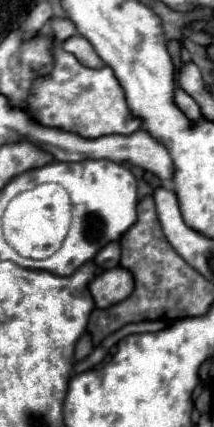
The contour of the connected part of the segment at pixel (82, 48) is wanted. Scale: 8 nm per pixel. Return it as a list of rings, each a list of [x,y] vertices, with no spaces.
[[[71,36],[65,42],[61,42],[61,46],[67,52],[71,52],[81,64],[85,64],[89,68],[101,68],[103,66],[103,60],[97,56],[93,46],[83,36]]]

